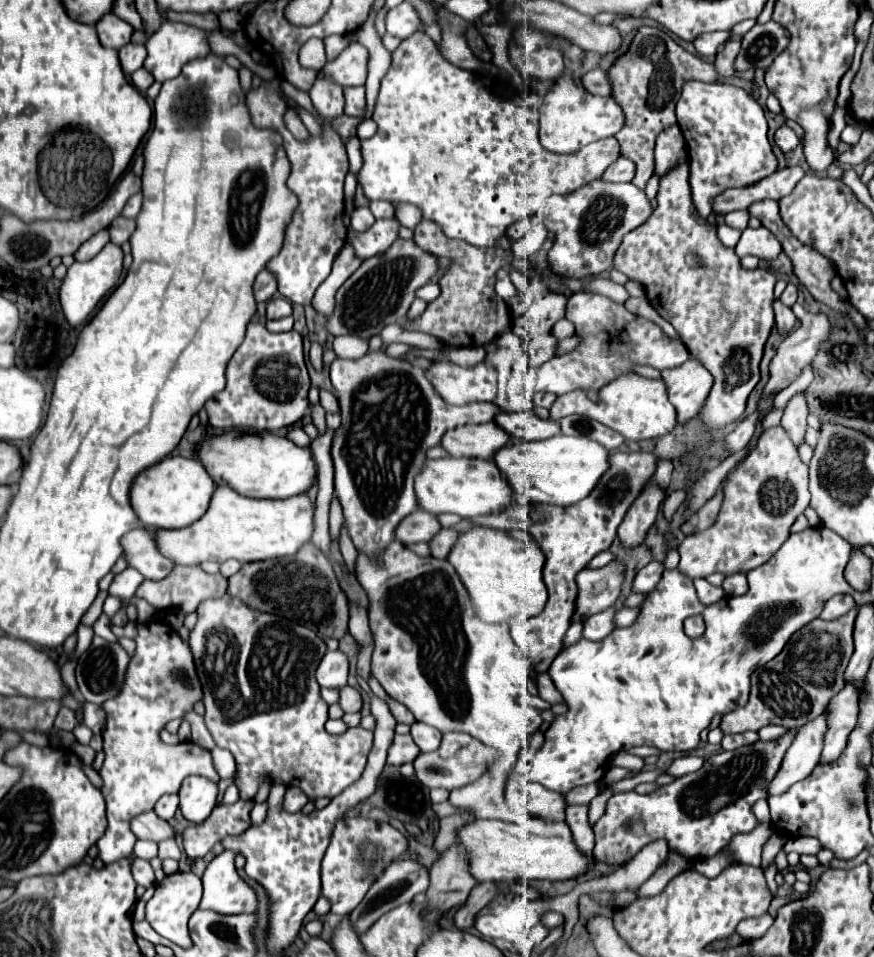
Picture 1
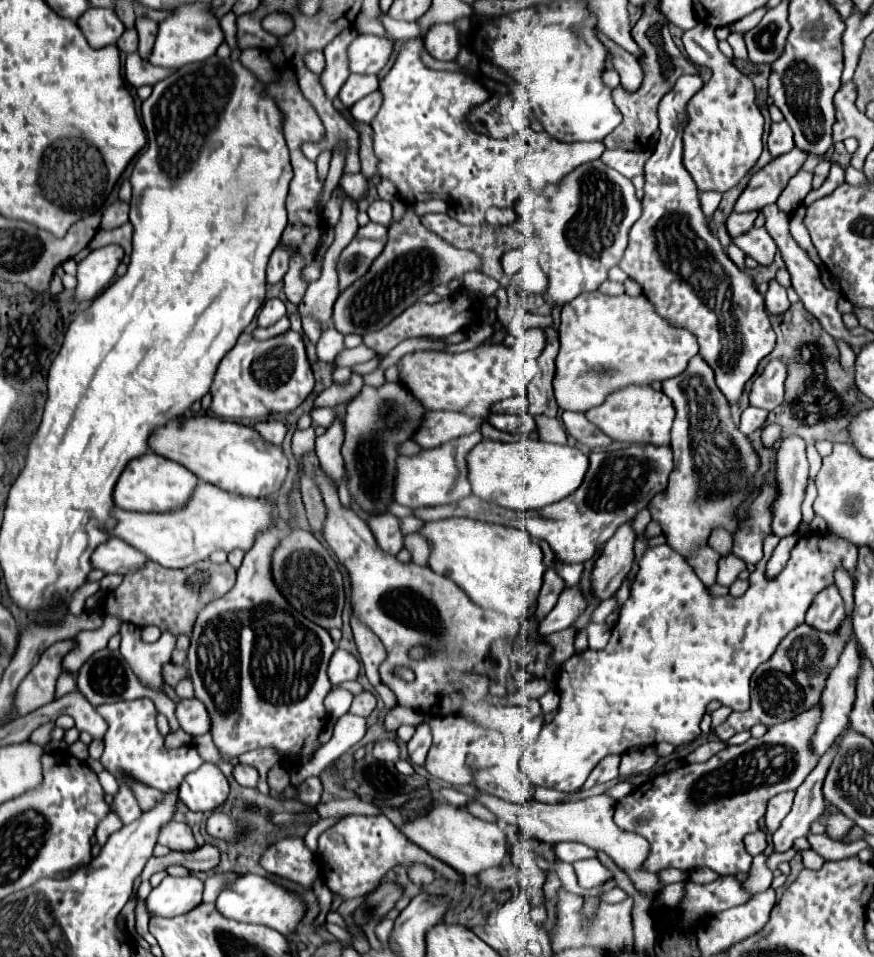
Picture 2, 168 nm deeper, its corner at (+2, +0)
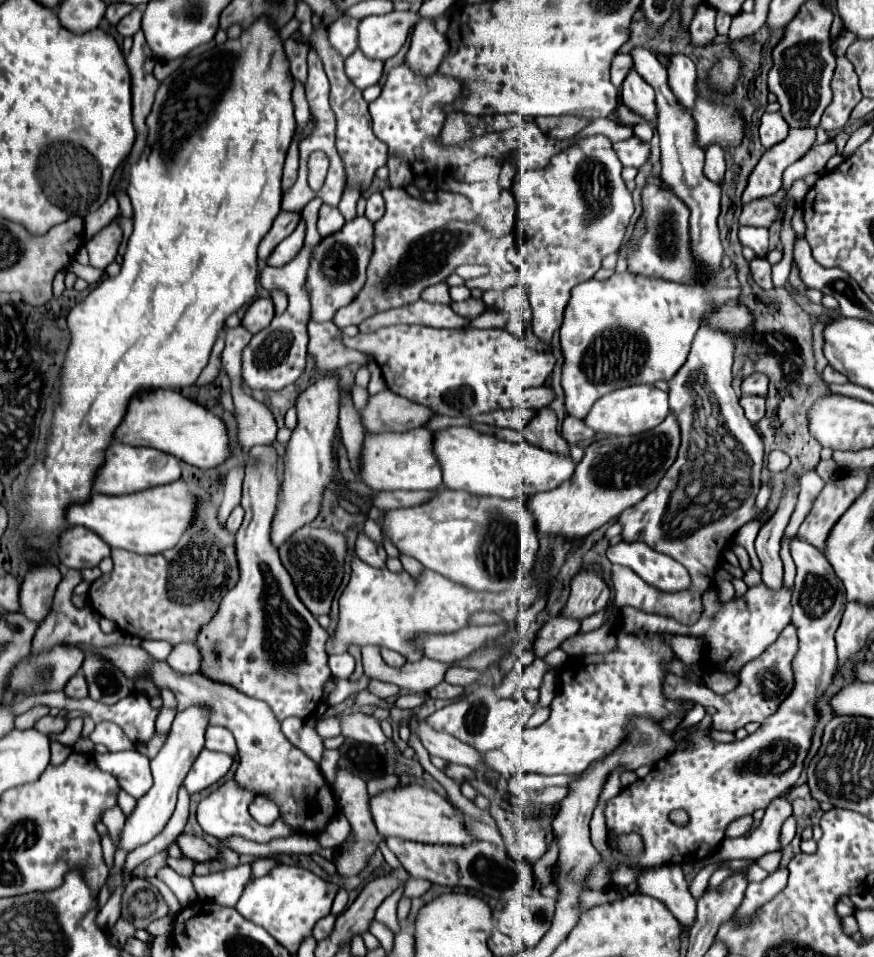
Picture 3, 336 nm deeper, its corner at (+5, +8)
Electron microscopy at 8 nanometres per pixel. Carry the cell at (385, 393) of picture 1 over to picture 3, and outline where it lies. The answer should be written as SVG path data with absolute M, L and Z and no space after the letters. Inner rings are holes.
M531 388L531 390L525 390L525 406L527 408L545 408L549 406L553 400L555 400L555 392L551 388Z

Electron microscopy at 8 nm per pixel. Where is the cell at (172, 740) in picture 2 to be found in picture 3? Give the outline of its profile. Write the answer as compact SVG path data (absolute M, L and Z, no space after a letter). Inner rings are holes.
M155 734L155 738L151 740L151 742L145 742L145 744L137 744L137 750L141 752L141 754L145 754L147 758L153 758L159 750L161 750L161 746L163 746L163 740L165 740L165 736L161 736L161 734Z

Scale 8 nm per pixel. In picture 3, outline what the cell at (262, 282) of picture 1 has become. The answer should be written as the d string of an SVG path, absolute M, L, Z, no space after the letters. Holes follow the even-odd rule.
M281 210L281 212L277 214L277 220L273 222L273 228L265 234L265 238L263 238L261 244L259 244L259 250L257 250L259 260L265 262L265 260L269 258L269 254L273 252L273 248L297 228L299 218L301 218L301 216L299 216L297 212L287 212L287 210Z

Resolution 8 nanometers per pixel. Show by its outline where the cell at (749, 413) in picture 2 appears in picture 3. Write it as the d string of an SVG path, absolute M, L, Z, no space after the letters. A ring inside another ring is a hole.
M741 396L741 408L751 424L757 424L765 416L765 398L761 396Z

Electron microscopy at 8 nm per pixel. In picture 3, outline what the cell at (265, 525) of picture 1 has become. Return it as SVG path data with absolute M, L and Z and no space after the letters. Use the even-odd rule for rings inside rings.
M177 480L125 496L93 492L89 504L73 504L73 508L69 508L69 524L85 526L91 532L97 532L111 548L123 548L137 554L161 554L179 542L181 534L195 518L195 508L197 492L183 480Z

